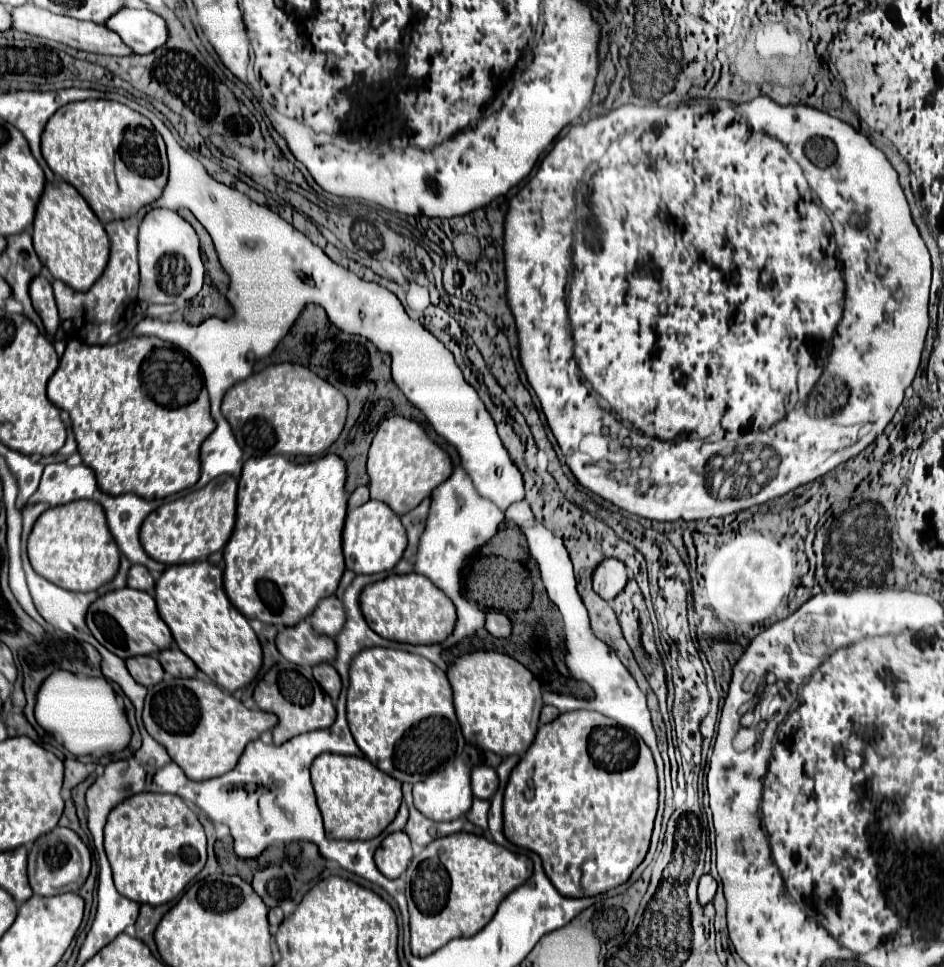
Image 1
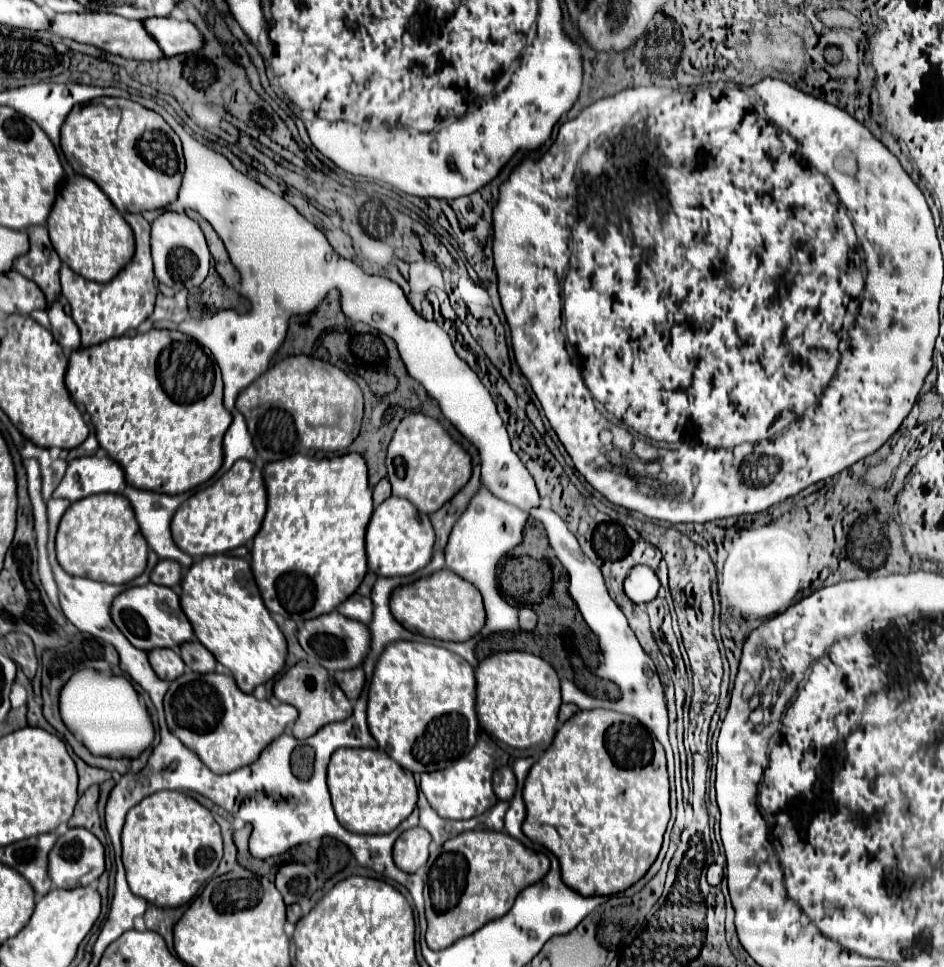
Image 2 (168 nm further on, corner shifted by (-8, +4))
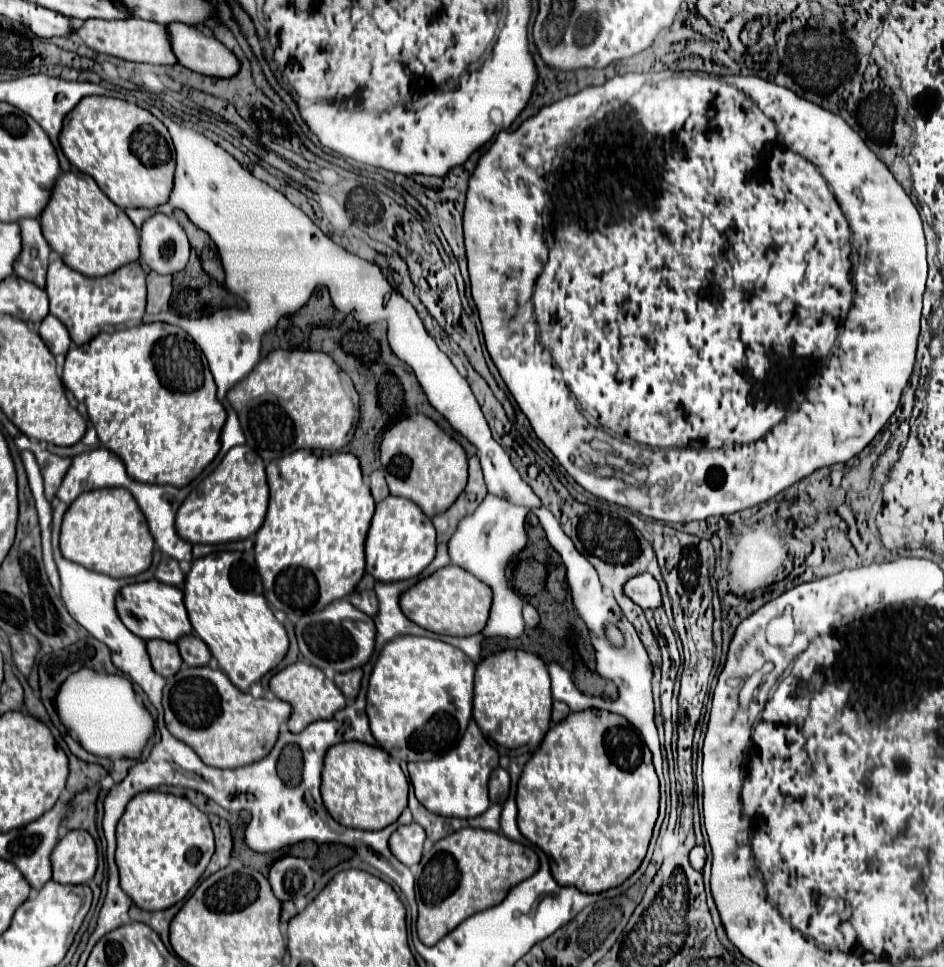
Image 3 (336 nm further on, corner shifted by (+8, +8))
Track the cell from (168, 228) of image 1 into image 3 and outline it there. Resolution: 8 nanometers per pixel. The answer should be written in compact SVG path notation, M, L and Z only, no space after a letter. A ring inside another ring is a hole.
M154 213L140 229L140 259L160 275L182 271L190 257L190 243L180 223L164 213Z

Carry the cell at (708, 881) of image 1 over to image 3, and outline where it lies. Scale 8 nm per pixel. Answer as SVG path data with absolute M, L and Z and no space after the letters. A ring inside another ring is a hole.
M696 845L696 847L690 851L690 865L692 865L696 871L702 871L702 869L704 869L704 863L706 863L706 851L704 851L704 847Z

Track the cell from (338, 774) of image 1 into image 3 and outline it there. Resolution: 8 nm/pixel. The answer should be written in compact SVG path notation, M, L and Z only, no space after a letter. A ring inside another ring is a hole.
M344 741L332 745L324 757L322 769L322 801L332 815L344 827L378 831L394 823L408 805L408 781L396 759L384 753L380 747L372 747L360 741Z

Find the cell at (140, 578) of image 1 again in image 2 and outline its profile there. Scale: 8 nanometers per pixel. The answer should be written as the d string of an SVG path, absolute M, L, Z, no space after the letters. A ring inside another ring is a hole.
M162 559L156 569L150 575L152 583L156 585L166 585L166 587L178 587L182 581L182 569L180 563L170 561L170 559Z

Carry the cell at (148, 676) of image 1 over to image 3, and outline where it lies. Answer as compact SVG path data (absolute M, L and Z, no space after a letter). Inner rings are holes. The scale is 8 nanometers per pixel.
M150 639L146 645L146 651L150 655L152 669L162 677L172 677L182 665L182 657L178 653L176 643L168 643L162 639Z

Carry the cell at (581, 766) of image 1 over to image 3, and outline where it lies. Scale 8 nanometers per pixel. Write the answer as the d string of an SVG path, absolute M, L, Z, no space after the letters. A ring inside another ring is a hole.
M588 709L588 711L576 711L570 713L566 719L562 719L560 723L556 723L554 727L550 727L550 731L546 733L542 745L538 747L538 751L528 759L528 763L524 765L522 777L518 781L518 789L516 789L516 805L518 805L518 829L520 833L534 845L538 845L548 861L550 861L550 871L554 875L554 879L558 881L558 885L566 885L566 887L576 887L582 893L602 893L608 891L612 887L618 887L624 879L628 879L642 863L650 837L652 837L652 829L658 817L658 777L654 773L654 765L652 765L652 753L646 749L640 733L620 715L604 711L604 709Z

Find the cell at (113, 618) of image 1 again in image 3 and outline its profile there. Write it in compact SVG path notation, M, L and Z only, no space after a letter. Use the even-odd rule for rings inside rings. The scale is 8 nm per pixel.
M154 579L122 587L120 595L116 597L116 613L128 631L132 631L136 637L142 637L146 641L148 639L176 641L178 637L188 635L192 631L182 601L182 589L158 583Z

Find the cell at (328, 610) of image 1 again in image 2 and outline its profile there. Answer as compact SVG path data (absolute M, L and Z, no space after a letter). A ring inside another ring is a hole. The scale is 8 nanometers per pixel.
M354 593L352 597L348 597L340 607L338 611L350 619L356 619L356 621L362 621L362 623L368 623L372 621L372 601L370 597L362 597L358 593Z

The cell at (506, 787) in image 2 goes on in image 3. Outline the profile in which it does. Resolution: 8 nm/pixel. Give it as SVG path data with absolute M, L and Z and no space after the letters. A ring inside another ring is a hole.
M494 769L492 771L492 777L490 777L490 797L492 797L492 803L504 803L508 793L510 793L510 777L508 777L508 771L504 769Z

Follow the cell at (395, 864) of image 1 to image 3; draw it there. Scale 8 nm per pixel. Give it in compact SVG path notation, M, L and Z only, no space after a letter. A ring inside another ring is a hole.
M410 823L410 825L400 825L392 835L390 835L390 851L392 855L404 863L406 867L412 867L420 861L422 857L422 843L424 843L426 835L424 829L420 829L420 825Z

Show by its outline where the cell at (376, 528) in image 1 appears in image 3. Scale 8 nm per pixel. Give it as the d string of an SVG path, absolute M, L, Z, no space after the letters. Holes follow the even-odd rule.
M388 495L380 503L376 503L376 511L366 535L364 543L366 551L366 573L370 573L376 581L400 581L416 577L434 557L436 553L436 531L420 507L416 503Z

